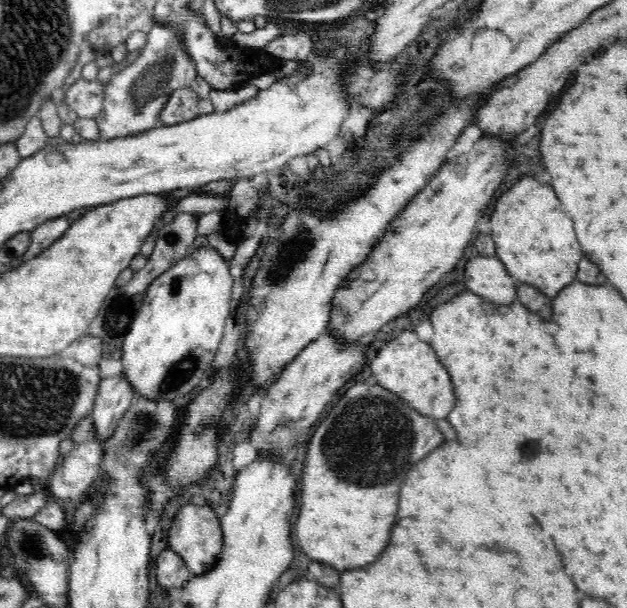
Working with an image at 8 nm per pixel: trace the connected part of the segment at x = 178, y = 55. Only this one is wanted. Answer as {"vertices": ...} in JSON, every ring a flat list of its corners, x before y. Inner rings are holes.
{"vertices":[[156,21,155,26,151,27,151,30,146,34,146,43,145,46,140,50,138,57,130,65,126,66,124,69,119,71,117,74,113,73,111,80,105,85,104,99,102,111,95,118,97,126,99,129,100,138,104,140,109,140,110,138,115,137,126,137,133,136,134,134,146,131,147,129,152,129,159,127,159,117,160,111,164,109,164,104,168,99,168,96,177,89,188,88,190,84,196,81,197,71,192,58,190,58,190,53,186,52,186,45,182,42,182,32,180,30,174,30,174,28,168,28,166,25,158,24]]}

